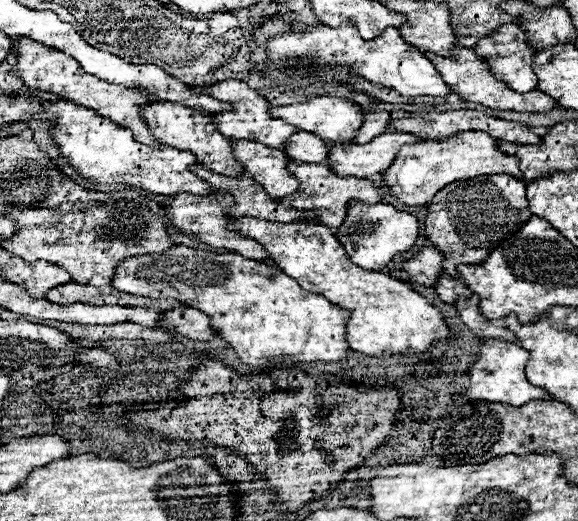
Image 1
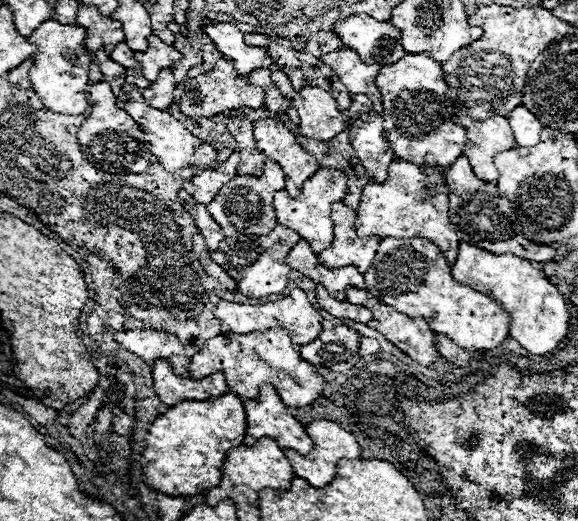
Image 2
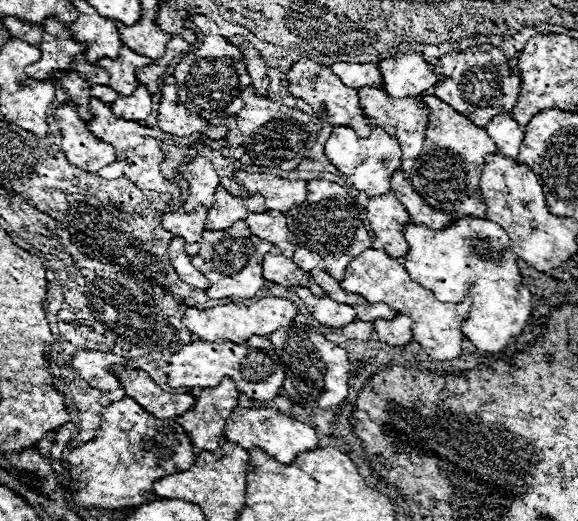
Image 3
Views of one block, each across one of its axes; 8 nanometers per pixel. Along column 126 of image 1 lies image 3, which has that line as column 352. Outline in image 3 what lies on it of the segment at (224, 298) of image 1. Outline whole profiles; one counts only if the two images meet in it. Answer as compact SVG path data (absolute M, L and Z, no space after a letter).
M370 248L368 252L362 252L360 256L356 256L356 260L348 264L340 286L352 294L364 296L368 302L384 302L390 308L398 310L400 314L410 316L412 340L418 342L420 348L432 360L454 360L456 356L460 356L460 346L464 340L464 334L460 332L460 324L466 318L470 304L468 302L462 302L462 304L438 302L430 290L412 282L408 272L404 272L404 266L392 260L384 250Z

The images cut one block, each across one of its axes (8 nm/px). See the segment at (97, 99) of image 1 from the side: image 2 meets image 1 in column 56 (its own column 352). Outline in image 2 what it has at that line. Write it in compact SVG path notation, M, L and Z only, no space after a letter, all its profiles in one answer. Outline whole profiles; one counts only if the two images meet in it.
M340 48L336 52L322 56L320 64L334 68L340 82L348 88L350 94L366 94L372 100L376 112L382 112L380 92L374 84L376 72L380 72L378 64L364 64L360 56L348 48Z

